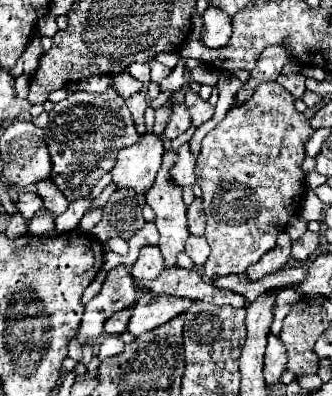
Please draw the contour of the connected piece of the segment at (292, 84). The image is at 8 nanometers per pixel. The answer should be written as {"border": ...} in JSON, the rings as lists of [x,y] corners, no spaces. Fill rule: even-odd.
{"border":[[[281,74],[281,76],[277,78],[277,82],[279,82],[285,90],[289,90],[295,98],[301,98],[303,92],[305,92],[305,76],[303,76],[303,74],[289,74],[289,76]]]}

